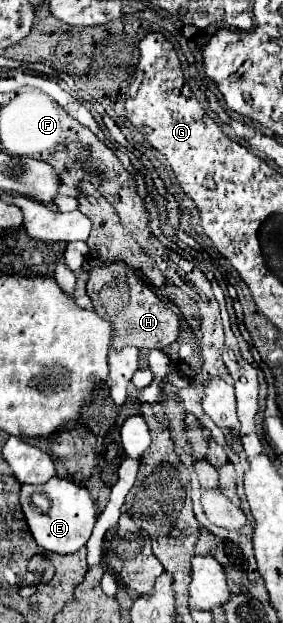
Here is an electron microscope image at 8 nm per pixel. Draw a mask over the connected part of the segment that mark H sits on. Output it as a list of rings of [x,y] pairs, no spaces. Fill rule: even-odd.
[[[107,264],[99,268],[91,268],[89,282],[87,282],[87,294],[93,300],[93,310],[113,322],[115,336],[113,336],[113,348],[121,350],[123,346],[135,346],[141,350],[163,350],[169,344],[173,344],[179,336],[179,316],[165,306],[163,300],[157,298],[157,294],[149,288],[145,278],[135,272],[133,268],[127,268],[125,264]]]

